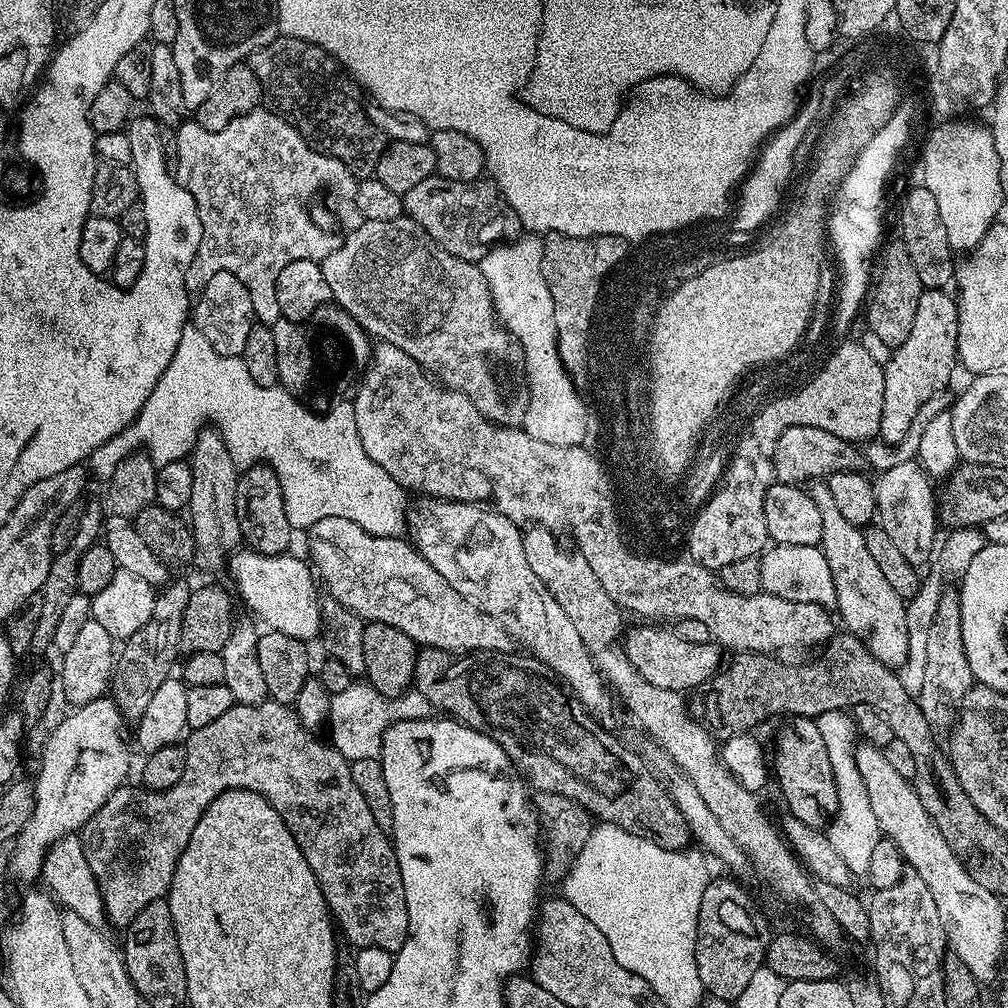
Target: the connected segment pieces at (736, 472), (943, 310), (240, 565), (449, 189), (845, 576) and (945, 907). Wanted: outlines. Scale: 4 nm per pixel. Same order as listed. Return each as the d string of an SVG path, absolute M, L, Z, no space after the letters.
M735 460L723 469L722 483L693 516L686 533L691 559L710 570L719 570L738 559L759 557L769 543L764 510L765 481L760 481L750 461Z
M929 288L918 298L918 311L914 314L914 327L902 346L891 349L891 356L884 363L884 393L882 394L882 422L879 439L886 444L901 443L909 433L918 408L925 405L934 394L945 391L952 380L952 371L958 368L956 347L958 346L958 310L956 297L943 288Z
M241 550L233 551L231 555L227 557L226 565L228 564L228 572L230 575L232 575L233 582L236 583L237 589L235 588L235 591L238 593L238 596L239 596L238 591L240 591L240 596L242 599L244 599L245 606L248 607L249 610L253 612L253 614L251 613L251 615L255 617L255 619L259 621L261 625L263 625L262 623L264 623L265 625L263 627L265 629L271 630L273 632L290 634L290 638L298 638L299 640L303 640L305 642L312 642L312 639L314 639L315 636L317 639L317 637L319 637L322 632L322 629L320 627L320 602L322 596L321 593L320 594L316 593L316 584L318 588L318 580L317 577L314 575L313 569L309 567L307 563L305 563L306 565L304 565L303 562L300 561L298 557L292 556L293 554L285 554L283 556L264 556L260 552L254 552L251 550L243 550L244 552L240 552L240 551Z
M437 174L426 178L426 182L418 182L418 186L403 193L403 198L407 219L415 222L442 250L463 260L478 262L508 236L507 232L515 233L518 228L500 189L488 178L467 184Z
M816 482L810 491L815 505L821 511L822 538L819 547L828 562L835 586L835 609L849 633L863 638L868 650L880 662L891 668L899 668L907 660L908 636L906 626L906 602L883 577L879 565L867 549L863 531L846 520L836 509L827 483Z
M867 742L857 743L856 765L881 833L896 844L903 863L920 875L922 882L926 882L926 890L934 897L951 955L962 958L970 966L970 974L981 985L988 986L992 979L997 979L996 967L1004 952L1004 908L999 898L964 869L961 857L942 838L942 830L934 826L934 818L926 814L912 781L894 771L883 750Z

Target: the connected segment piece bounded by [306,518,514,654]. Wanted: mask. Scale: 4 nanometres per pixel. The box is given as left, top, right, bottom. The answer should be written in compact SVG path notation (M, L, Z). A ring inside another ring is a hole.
M322 518L307 529L306 536L308 552L313 560L311 563L323 587L324 584L328 587L327 595L342 602L342 606L358 614L361 620L394 626L418 646L438 648L441 652L513 651L514 641L506 626L458 594L458 590L454 590L454 586L450 586L450 582L446 582L446 578L442 578L442 574L438 574L438 570L434 570L434 566L430 566L430 562L426 562L426 558L422 558L422 554L407 539L400 536L372 536L362 530L362 526L350 522L350 518Z

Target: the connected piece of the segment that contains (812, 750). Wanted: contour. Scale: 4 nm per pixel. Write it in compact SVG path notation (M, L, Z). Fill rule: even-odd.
M798 716L788 720L780 728L776 736L776 768L774 764L774 780L780 783L780 792L788 803L787 811L794 818L806 822L806 826L823 829L835 816L838 808L838 790L834 782L834 772L830 766L830 754L826 750L826 742L822 738L822 730L818 730L815 719Z

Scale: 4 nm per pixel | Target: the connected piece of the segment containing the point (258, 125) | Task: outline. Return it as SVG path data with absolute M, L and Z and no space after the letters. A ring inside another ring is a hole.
M263 107L256 108L253 112L246 114L242 118L234 118L234 122L230 122L230 126L226 126L217 132L206 130L201 124L195 122L181 123L175 129L176 141L178 142L178 166L174 169L174 175L179 184L194 198L194 202L198 206L198 218L202 222L202 242L186 270L186 278L184 279L184 285L188 287L189 293L199 293L200 289L206 286L206 282L210 282L210 278L214 278L214 274L219 272L234 274L234 278L238 278L238 282L242 282L242 286L246 286L246 290L250 294L250 302L254 306L255 319L259 323L271 326L275 320L281 319L281 314L278 310L276 279L282 270L282 266L290 266L290 262L295 260L324 261L330 254L334 254L336 249L335 242L341 239L342 234L354 231L362 222L362 217L356 205L356 186L358 180L346 165L307 144L304 141L304 137L292 125L285 122L283 116L272 110L269 110L269 112L264 111ZM318 208L322 212L330 212L330 220L332 220L334 230L330 230L330 228L328 230L316 230L314 226L310 226L310 222L304 218L304 214L300 218L302 224L298 222L298 212L316 212Z

